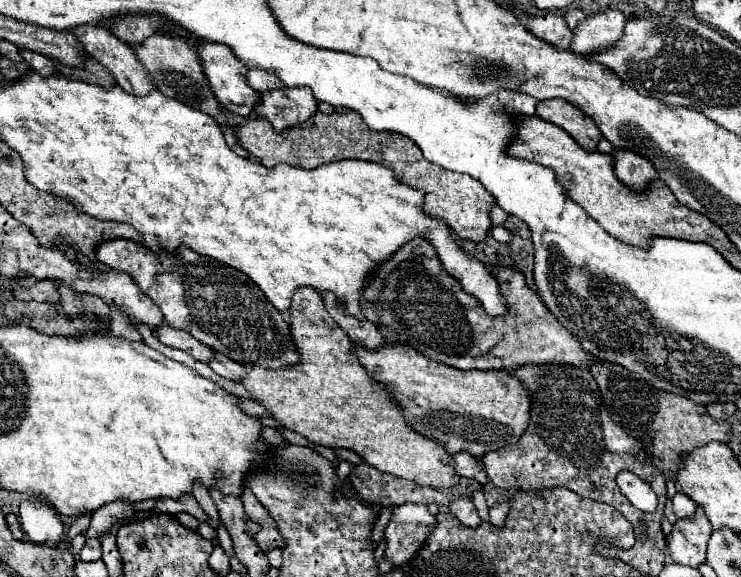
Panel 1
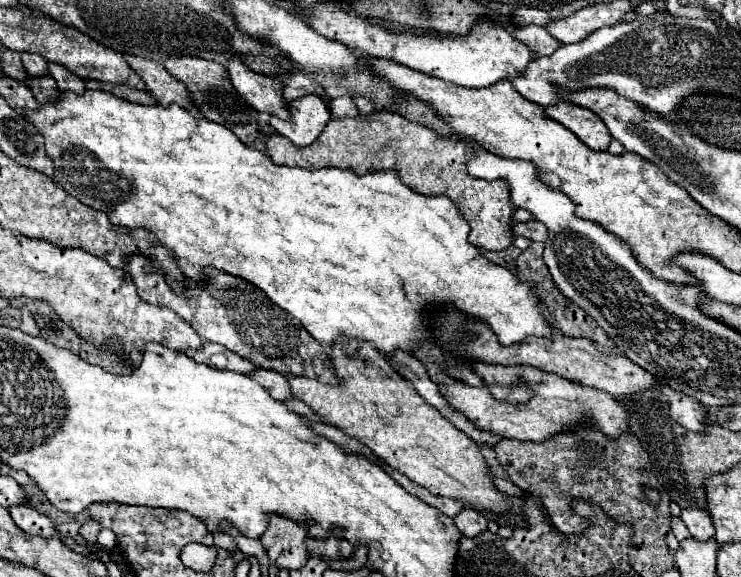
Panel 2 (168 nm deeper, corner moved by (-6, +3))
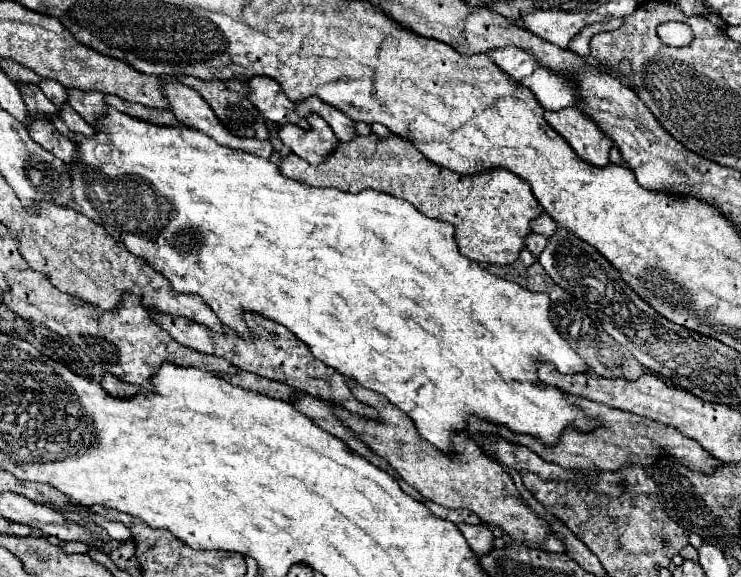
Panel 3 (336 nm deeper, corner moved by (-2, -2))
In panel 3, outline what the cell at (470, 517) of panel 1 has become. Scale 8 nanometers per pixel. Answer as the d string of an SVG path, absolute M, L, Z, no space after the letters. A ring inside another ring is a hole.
M459 523L459 531L463 533L463 537L467 539L469 547L471 547L479 557L491 551L491 547L493 547L493 543L491 543L493 533L491 533L491 529L489 529L487 525L481 525L481 523L479 523L479 525Z

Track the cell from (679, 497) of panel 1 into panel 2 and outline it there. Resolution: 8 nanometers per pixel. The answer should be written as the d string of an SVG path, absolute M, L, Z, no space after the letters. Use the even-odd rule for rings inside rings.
M683 510L681 518L687 524L693 538L697 538L697 540L713 540L715 538L713 520L705 510Z

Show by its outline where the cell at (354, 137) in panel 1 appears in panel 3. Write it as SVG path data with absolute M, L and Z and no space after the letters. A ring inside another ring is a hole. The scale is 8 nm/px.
M375 133L361 137L355 135L351 141L343 143L339 141L331 155L323 159L315 169L307 169L307 163L299 159L297 155L289 153L281 157L279 169L285 177L291 177L295 181L311 183L313 187L335 187L349 193L359 193L363 189L377 189L395 197L401 197L409 203L413 203L421 213L449 221L455 227L455 233L459 235L459 251L477 263L495 263L495 265L509 265L519 257L519 251L525 247L525 237L531 233L529 223L537 215L543 213L543 207L537 203L537 199L531 193L531 187L523 185L523 179L513 175L507 169L495 167L485 169L475 175L459 175L455 171L449 171L445 167L439 167L437 163L431 163L411 141L391 133L389 137L379 137Z

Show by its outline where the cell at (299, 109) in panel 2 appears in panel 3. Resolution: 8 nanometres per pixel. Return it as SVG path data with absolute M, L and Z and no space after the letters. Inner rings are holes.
M307 115L305 119L309 123L307 131L297 125L281 125L279 139L295 155L299 155L311 165L317 165L323 161L323 157L327 157L333 151L331 147L335 147L337 137L319 115Z

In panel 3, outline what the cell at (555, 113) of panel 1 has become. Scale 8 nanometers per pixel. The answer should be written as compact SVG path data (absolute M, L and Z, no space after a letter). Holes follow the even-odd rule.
M567 107L559 111L545 111L545 121L573 147L573 151L587 163L603 167L609 163L609 149L613 147L611 137L603 135L601 127L577 111Z

